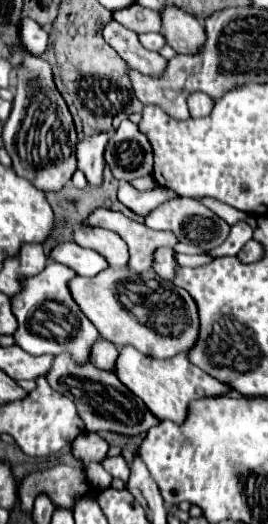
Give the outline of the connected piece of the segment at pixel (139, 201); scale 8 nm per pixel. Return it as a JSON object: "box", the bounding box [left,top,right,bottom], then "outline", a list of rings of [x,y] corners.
{"box":[118,181,176,217],"outline":[[[120,181],[120,189],[118,189],[118,201],[140,217],[146,217],[152,209],[172,197],[176,197],[174,191],[160,186],[150,191],[138,191],[132,185],[128,185],[126,181]]]}

